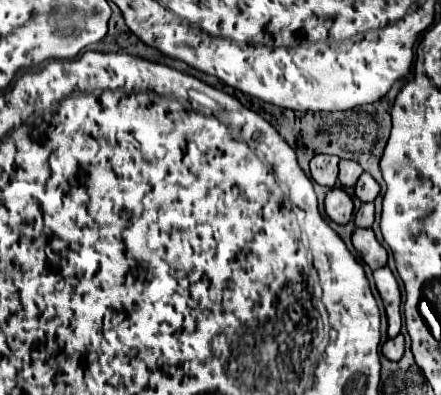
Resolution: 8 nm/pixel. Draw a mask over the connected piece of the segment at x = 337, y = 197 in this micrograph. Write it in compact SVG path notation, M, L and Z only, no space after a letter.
M330 189L326 199L324 199L324 211L334 223L346 225L352 217L354 203L344 189Z

